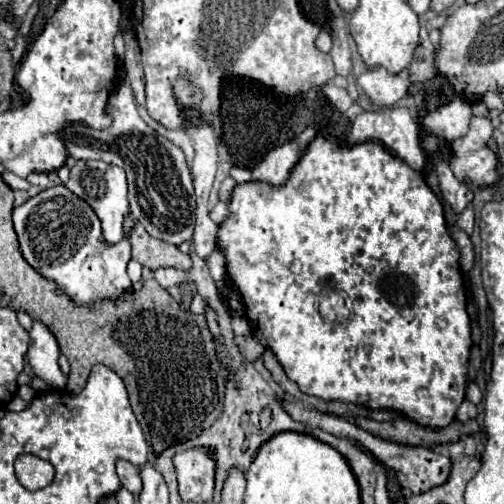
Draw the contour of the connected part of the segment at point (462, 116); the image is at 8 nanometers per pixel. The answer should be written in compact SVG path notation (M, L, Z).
M452 99L450 103L438 107L436 111L428 113L422 119L422 127L428 133L434 133L436 137L452 143L464 133L468 133L468 125L472 119L472 109L464 99Z

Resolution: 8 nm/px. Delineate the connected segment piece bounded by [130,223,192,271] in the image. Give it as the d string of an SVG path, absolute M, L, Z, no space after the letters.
M136 223L130 233L132 243L132 259L142 263L144 267L156 271L160 267L180 267L188 269L190 257L186 253L180 253L176 245L168 245L166 241L156 241L154 237L148 237L148 231Z

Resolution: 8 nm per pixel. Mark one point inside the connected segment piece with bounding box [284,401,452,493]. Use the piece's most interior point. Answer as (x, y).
(418, 469)

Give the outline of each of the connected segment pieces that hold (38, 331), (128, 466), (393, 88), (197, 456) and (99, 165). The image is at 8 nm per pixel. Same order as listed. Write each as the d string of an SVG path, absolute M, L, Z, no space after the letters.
M34 321L30 329L28 363L32 365L34 373L40 379L44 379L50 387L64 389L68 375L64 375L58 367L58 353L60 353L60 347L52 331L42 321Z
M120 459L120 461L116 461L116 471L118 471L118 477L120 477L122 487L126 487L130 493L138 495L140 489L142 489L142 481L140 481L138 469L132 463Z
M380 67L368 69L358 77L358 87L368 95L372 107L392 107L408 93L408 71L392 75Z
M192 447L172 457L182 501L208 503L214 497L216 459L212 447Z
M78 161L70 171L70 181L66 187L84 199L102 223L102 237L108 245L114 245L124 239L124 217L130 215L128 207L128 191L126 191L126 173L116 165L108 165L104 161Z

